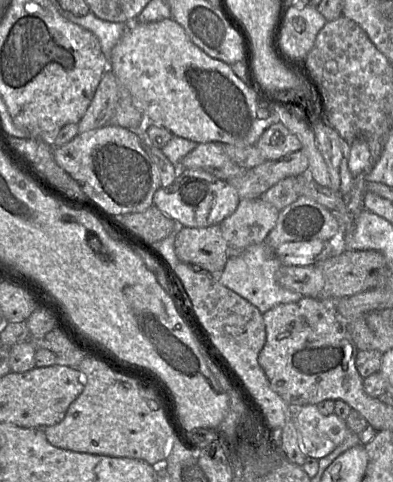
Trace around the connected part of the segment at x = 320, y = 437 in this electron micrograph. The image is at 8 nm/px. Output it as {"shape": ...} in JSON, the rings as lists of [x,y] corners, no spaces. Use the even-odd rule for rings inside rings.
{"shape":[[[314,404],[294,409],[294,419],[306,456],[321,459],[330,454],[347,437],[348,427],[334,413],[323,415]]]}

